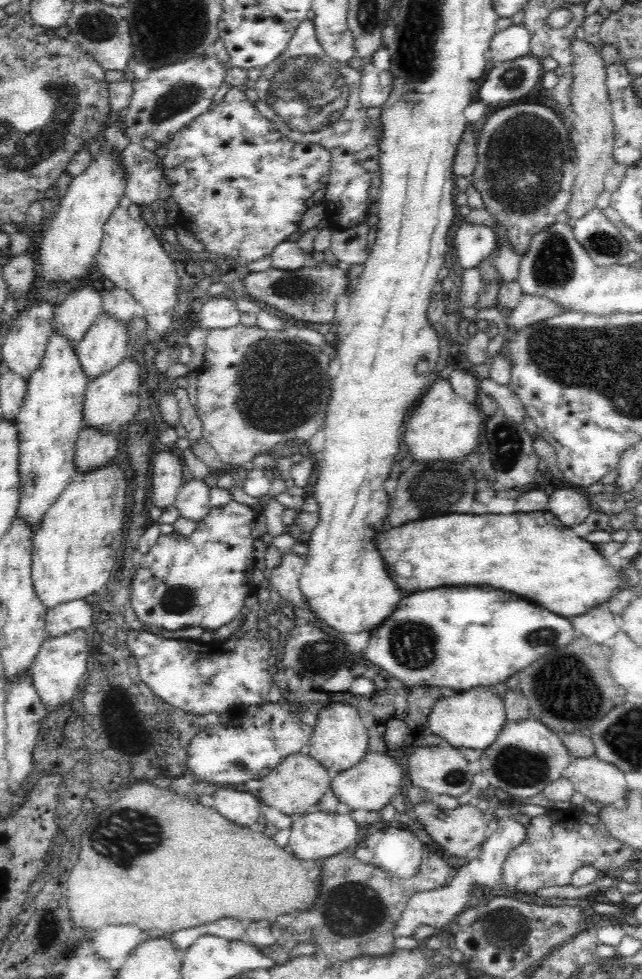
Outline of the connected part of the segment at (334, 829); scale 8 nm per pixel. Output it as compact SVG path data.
M311 810L305 815L292 815L290 838L287 850L298 860L324 860L339 852L345 851L354 841L358 841L360 825L348 814L326 813Z

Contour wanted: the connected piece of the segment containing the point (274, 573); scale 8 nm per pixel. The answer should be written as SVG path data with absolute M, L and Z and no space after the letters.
M290 553L282 555L282 562L280 562L279 566L267 571L276 592L279 592L286 602L296 604L296 606L300 602L304 602L305 599L299 587L299 580L301 572L304 570L305 562L305 558Z

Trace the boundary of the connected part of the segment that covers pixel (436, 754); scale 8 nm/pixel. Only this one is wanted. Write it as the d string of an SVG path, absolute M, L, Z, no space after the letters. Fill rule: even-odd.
M452 746L414 747L408 758L413 786L427 790L429 795L462 796L472 784L468 761Z

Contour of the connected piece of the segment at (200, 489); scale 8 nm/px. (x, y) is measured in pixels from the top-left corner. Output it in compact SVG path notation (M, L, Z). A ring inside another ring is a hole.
M190 480L178 490L175 507L188 520L202 521L211 512L210 490L203 480Z

